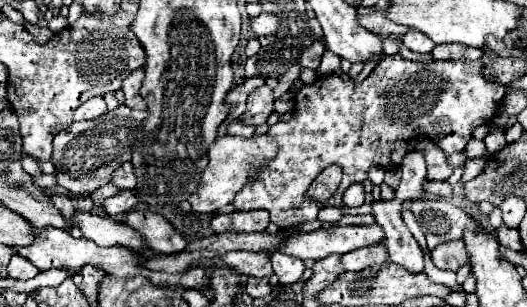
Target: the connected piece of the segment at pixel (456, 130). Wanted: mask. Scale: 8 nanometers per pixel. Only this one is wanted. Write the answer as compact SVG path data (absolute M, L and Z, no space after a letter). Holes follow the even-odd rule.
M390 55L376 65L376 69L362 81L362 83L346 83L338 75L322 75L312 85L304 85L296 93L296 109L294 117L290 121L278 121L270 127L270 135L276 137L280 149L274 161L264 165L264 169L258 173L256 181L250 181L234 199L234 207L238 211L254 211L254 209L266 209L270 213L270 221L276 223L280 229L288 229L294 225L302 225L306 221L314 221L318 217L318 211L322 207L338 207L346 211L346 215L362 215L372 213L372 183L368 181L368 169L372 165L390 169L398 167L404 155L416 149L414 131L420 127L424 133L428 133L446 155L452 155L456 151L464 151L466 143L472 139L472 131L478 125L488 123L494 113L500 107L500 101L506 95L506 87L498 83L490 83L482 77L482 59L478 61L432 61L432 63L416 63L408 61L400 55ZM328 165L340 165L342 167L342 181L334 193L334 199L328 199L324 203L310 203L308 199L308 187L310 183L328 167ZM362 183L364 185L364 205L358 209L348 209L342 203L342 193L352 185Z

